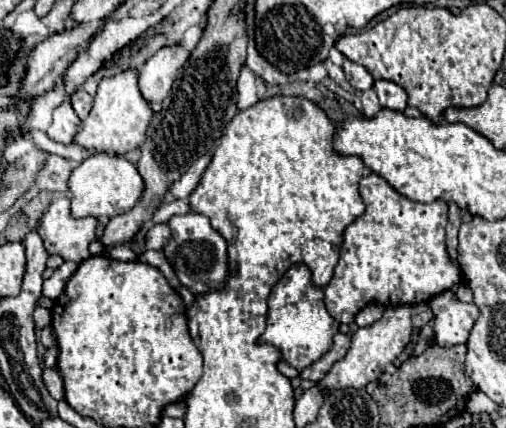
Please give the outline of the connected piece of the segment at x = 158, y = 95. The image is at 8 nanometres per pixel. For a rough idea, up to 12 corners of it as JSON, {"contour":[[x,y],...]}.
{"contour":[[182,44],[160,48],[140,68],[140,90],[162,102],[188,60]]}

